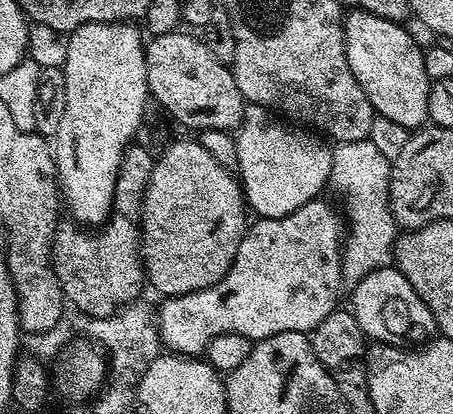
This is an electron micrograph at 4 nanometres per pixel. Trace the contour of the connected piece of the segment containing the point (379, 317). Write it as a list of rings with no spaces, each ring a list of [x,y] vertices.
[[[388,265],[373,269],[364,279],[360,279],[358,283],[354,284],[352,291],[355,292],[351,295],[349,310],[354,315],[357,325],[361,325],[363,334],[368,340],[388,347],[406,348],[408,345],[426,345],[436,338],[435,318],[429,305],[425,305],[425,301],[421,301],[421,297],[417,297],[417,289],[413,289],[413,285],[409,285],[405,273],[401,273],[398,267]]]

